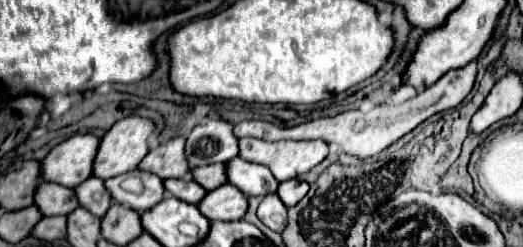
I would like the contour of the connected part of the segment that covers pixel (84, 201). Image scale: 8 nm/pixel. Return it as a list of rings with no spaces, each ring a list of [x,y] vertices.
[[[91,177],[85,183],[81,183],[79,187],[75,187],[75,193],[77,193],[81,207],[89,209],[97,217],[103,217],[113,203],[111,195],[107,193],[105,181],[99,177]]]

